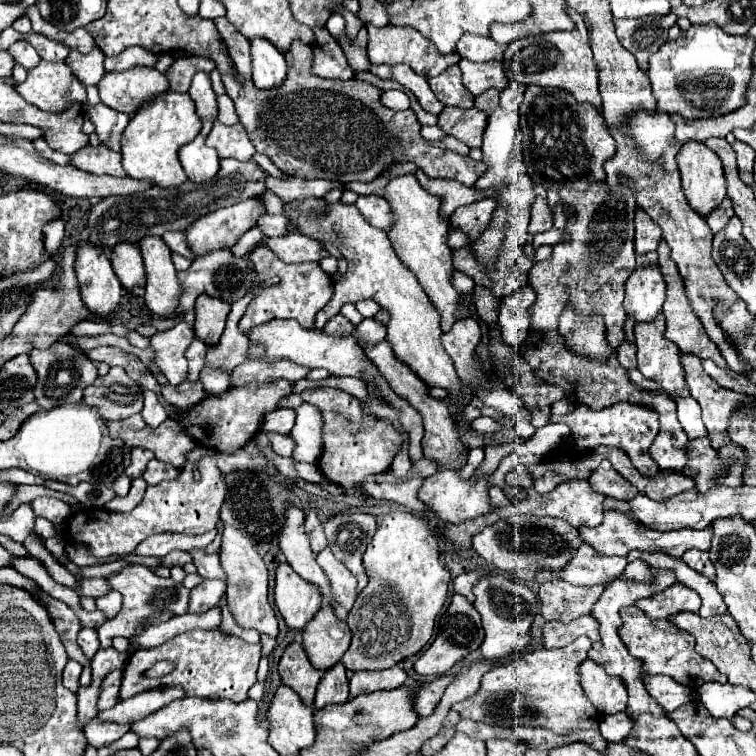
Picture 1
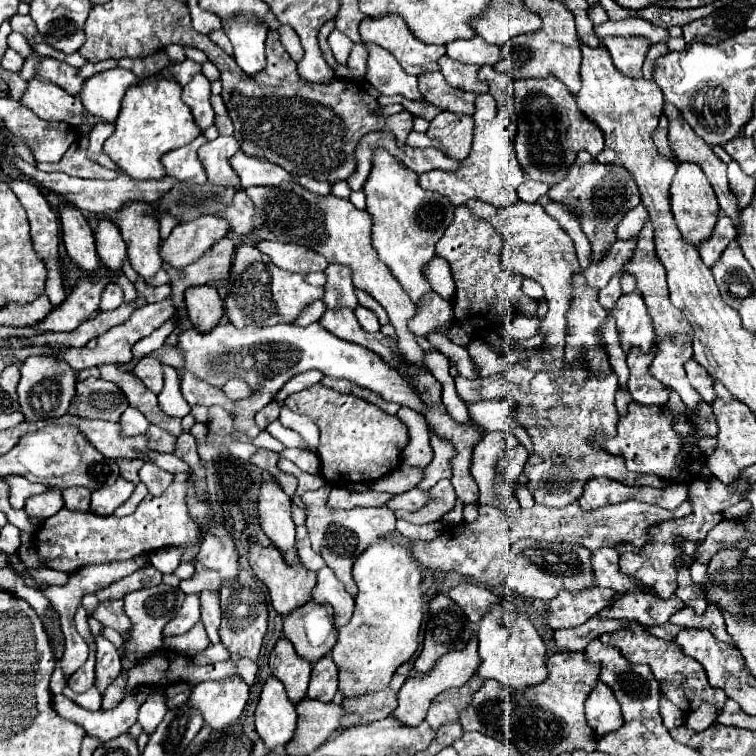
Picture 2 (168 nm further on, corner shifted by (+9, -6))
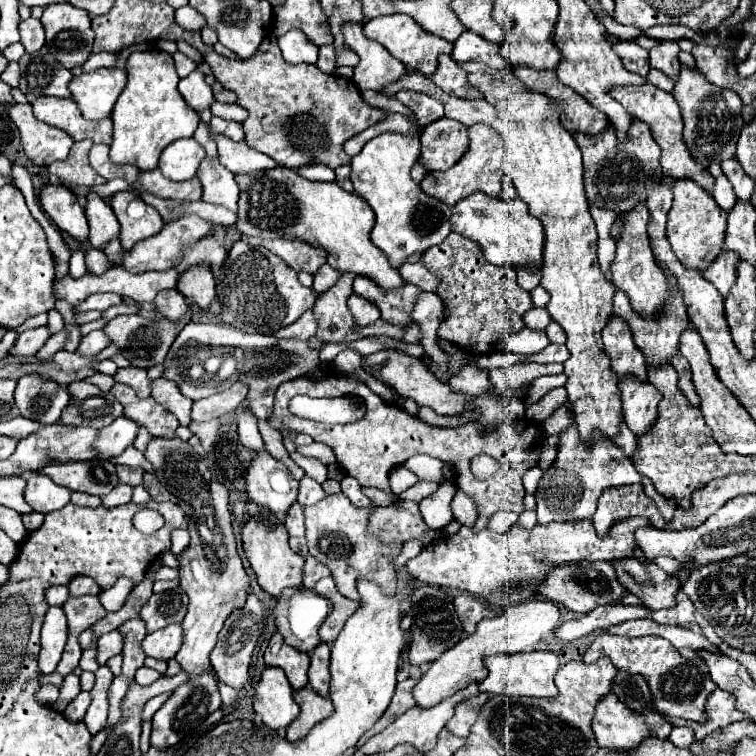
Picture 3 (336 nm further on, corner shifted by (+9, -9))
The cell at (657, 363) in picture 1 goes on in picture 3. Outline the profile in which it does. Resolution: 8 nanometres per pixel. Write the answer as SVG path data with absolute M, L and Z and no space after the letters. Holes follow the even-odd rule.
M629 375L619 381L619 391L627 427L635 437L649 433L651 425L659 419L657 405L661 401L661 393L651 383L637 383L635 379L629 379Z

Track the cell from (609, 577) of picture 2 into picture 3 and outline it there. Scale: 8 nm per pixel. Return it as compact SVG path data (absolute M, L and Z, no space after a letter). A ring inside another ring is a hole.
M635 557L613 561L617 577L623 587L629 587L629 593L637 595L643 605L651 611L675 607L675 595L681 589L679 577L669 577L661 567L641 565Z

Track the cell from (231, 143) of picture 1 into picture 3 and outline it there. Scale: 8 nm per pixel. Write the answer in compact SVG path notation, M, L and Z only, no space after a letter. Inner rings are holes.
M203 161L197 177L203 183L203 201L227 207L229 211L237 213L237 199L239 199L239 187L233 179L233 173L229 173L221 163L215 161Z

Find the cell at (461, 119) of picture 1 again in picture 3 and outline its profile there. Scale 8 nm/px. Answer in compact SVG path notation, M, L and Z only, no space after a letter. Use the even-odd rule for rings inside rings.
M441 117L421 131L419 163L427 171L447 171L467 149L467 127L455 119Z

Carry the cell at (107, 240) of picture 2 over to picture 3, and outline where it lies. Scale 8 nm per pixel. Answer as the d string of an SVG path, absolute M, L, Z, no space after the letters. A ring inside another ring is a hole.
M89 193L87 195L87 205L85 205L85 215L89 221L89 241L93 247L103 249L103 245L119 237L119 221L111 209L109 203L105 203L103 197Z

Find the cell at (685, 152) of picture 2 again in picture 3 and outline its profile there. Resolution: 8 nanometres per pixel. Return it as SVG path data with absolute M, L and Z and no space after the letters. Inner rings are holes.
M645 83L645 85L613 87L613 91L609 91L609 95L613 95L627 109L629 115L633 115L635 119L649 125L655 143L661 147L661 171L667 179L673 179L673 181L675 179L693 179L703 189L713 187L713 177L707 171L701 171L701 167L697 167L697 163L693 163L693 159L689 159L689 151L685 151L685 143L681 141L683 119L681 119L677 101L671 93L661 91L659 87L655 87L651 83Z

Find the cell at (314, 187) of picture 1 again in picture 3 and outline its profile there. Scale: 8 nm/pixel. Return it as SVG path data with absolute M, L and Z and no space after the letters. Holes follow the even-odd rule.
M211 133L211 137L219 149L219 163L233 173L249 173L277 167L277 163L269 155L251 149L245 141L233 141L221 133Z

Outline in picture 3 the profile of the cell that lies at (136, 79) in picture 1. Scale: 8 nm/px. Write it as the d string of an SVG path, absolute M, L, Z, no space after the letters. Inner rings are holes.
M95 69L73 75L69 91L85 119L103 119L111 115L125 83L127 73L123 69Z

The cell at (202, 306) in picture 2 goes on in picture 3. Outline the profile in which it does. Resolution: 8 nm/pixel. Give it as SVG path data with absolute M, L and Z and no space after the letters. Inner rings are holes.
M197 265L191 267L189 271L185 271L179 281L177 281L177 289L195 305L199 305L201 309L207 309L209 303L215 297L215 279L213 273L207 265Z

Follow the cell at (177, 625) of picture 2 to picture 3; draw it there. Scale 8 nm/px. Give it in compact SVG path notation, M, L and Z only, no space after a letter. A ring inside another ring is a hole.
M179 623L163 627L155 633L149 633L143 639L143 651L147 657L153 659L173 659L181 647L181 639L183 639L183 629Z

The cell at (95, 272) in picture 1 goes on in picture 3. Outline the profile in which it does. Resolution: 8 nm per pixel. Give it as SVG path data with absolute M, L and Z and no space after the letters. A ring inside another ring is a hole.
M43 185L39 193L39 201L43 211L55 221L59 229L75 237L77 241L85 241L89 237L87 219L83 207L77 201L77 195L65 185Z

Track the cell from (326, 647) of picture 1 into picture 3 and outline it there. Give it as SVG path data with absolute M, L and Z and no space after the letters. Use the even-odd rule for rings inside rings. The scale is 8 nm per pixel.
M303 587L285 589L283 595L279 595L275 601L277 601L277 605L273 609L275 625L277 625L277 631L283 635L285 643L299 651L311 653L321 643L317 631L319 631L321 623L325 621L325 617L329 615L329 601L323 595L315 593L313 589L303 589Z

